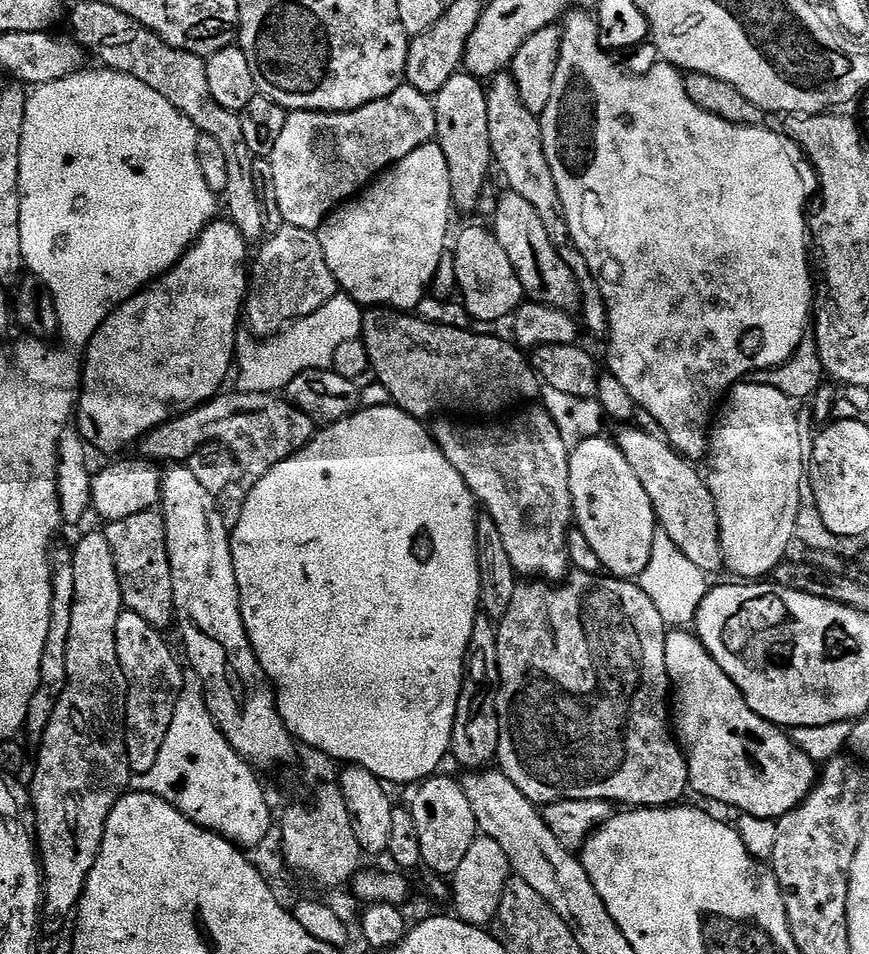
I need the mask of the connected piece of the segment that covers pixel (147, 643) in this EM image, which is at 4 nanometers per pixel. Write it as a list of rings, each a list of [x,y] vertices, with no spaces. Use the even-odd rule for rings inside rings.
[[[127,610],[120,613],[116,623],[116,649],[124,681],[128,683],[124,737],[128,767],[138,775],[153,769],[158,752],[169,733],[174,708],[184,686],[185,669],[180,668],[171,646],[160,636],[163,636],[161,629],[152,628],[146,618],[138,618],[138,614]]]

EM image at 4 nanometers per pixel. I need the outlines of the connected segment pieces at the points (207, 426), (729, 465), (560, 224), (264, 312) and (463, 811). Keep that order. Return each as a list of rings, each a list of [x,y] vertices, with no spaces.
[[[264,390],[239,391],[232,392],[229,396],[217,394],[212,399],[207,400],[205,404],[192,409],[191,412],[185,412],[183,416],[176,416],[165,424],[160,424],[148,435],[136,441],[135,451],[140,451],[137,453],[143,459],[153,462],[161,462],[160,460],[187,462],[190,454],[194,454],[194,450],[198,450],[203,444],[220,444],[234,457],[241,473],[249,472],[252,478],[259,478],[274,466],[278,466],[278,462],[290,458],[299,448],[305,448],[311,442],[314,435],[312,419],[306,414],[302,414],[302,410],[298,410],[293,404],[289,404],[287,399],[280,397],[279,400],[276,397],[279,395],[269,394]]]
[[[741,382],[733,384],[730,391],[723,397],[718,411],[710,425],[708,434],[708,455],[706,465],[706,479],[708,489],[714,498],[714,506],[718,510],[718,526],[720,527],[720,541],[722,542],[722,554],[724,555],[724,568],[732,571],[733,577],[744,582],[756,582],[761,578],[771,577],[772,571],[783,562],[789,555],[788,547],[796,540],[795,519],[798,518],[799,506],[799,483],[806,478],[806,440],[800,437],[800,420],[796,417],[793,401],[789,400],[782,390],[774,390],[774,386],[769,384],[754,384],[751,382]]]
[[[501,74],[491,81],[486,88],[486,122],[490,124],[490,146],[495,167],[500,167],[504,175],[507,187],[518,198],[526,198],[530,206],[542,218],[542,226],[546,226],[546,234],[550,234],[550,242],[554,250],[570,266],[574,278],[578,282],[580,291],[580,306],[578,309],[582,328],[592,336],[600,338],[608,335],[608,311],[606,302],[598,290],[598,282],[586,262],[586,258],[578,250],[578,246],[572,241],[572,235],[568,229],[568,223],[564,217],[562,198],[558,198],[558,186],[554,186],[554,174],[550,174],[550,162],[546,162],[546,150],[542,146],[542,130],[540,118],[537,113],[526,110],[522,106],[522,98],[518,94],[518,88],[511,75]]]
[[[284,224],[270,236],[259,245],[261,248],[257,252],[255,249],[248,291],[242,305],[243,323],[248,323],[256,338],[274,336],[293,322],[307,321],[314,310],[326,306],[330,298],[338,295],[336,279],[330,274],[330,266],[326,266],[315,231],[307,232],[298,226]]]
[[[433,774],[415,789],[416,797],[410,803],[414,826],[418,826],[418,846],[422,846],[422,864],[429,873],[441,878],[451,877],[458,870],[462,858],[466,858],[470,846],[478,835],[474,810],[466,799],[464,785],[459,779]]]

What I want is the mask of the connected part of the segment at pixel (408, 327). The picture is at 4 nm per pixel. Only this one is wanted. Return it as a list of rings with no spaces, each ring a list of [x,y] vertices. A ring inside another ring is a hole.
[[[376,306],[364,312],[362,327],[368,366],[375,383],[384,386],[389,391],[391,403],[408,416],[424,422],[427,416],[456,414],[452,412],[500,412],[515,400],[532,402],[541,395],[540,377],[533,370],[529,357],[511,339],[480,336],[475,330],[468,329],[467,332],[452,324],[431,324],[416,315],[420,314],[405,314],[400,310]]]

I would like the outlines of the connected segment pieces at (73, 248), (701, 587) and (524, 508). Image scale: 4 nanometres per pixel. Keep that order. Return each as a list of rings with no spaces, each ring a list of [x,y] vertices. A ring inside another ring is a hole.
[[[99,70],[100,72],[79,71],[54,82],[37,84],[31,89],[26,102],[26,118],[22,126],[22,150],[18,170],[20,171],[20,201],[22,202],[22,258],[25,269],[38,277],[47,288],[52,301],[56,304],[56,313],[60,323],[59,335],[65,336],[72,344],[87,346],[92,336],[104,320],[121,304],[136,295],[154,280],[159,280],[169,272],[180,259],[186,249],[195,243],[200,231],[212,223],[218,216],[218,196],[206,186],[206,178],[202,178],[196,158],[196,127],[190,118],[182,116],[158,90],[150,90],[146,82],[138,82],[138,78],[121,76],[119,72]]]
[[[657,531],[654,536],[653,549],[646,570],[638,578],[640,588],[658,607],[665,625],[670,628],[684,628],[691,625],[695,619],[698,606],[705,598],[710,582],[707,573],[702,572],[698,566],[682,554],[665,532]]]
[[[544,407],[525,408],[528,409],[521,416],[516,416],[505,424],[455,424],[452,421],[455,419],[440,418],[435,421],[436,425],[431,425],[430,431],[442,454],[446,454],[446,462],[450,462],[450,466],[454,466],[458,474],[462,474],[479,507],[490,518],[494,518],[517,577],[560,582],[570,571],[568,533],[574,524],[568,461],[570,447],[558,434],[554,419],[550,418]]]

